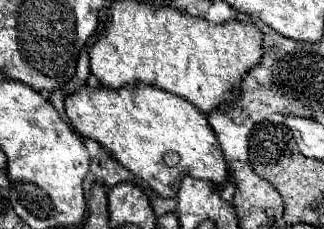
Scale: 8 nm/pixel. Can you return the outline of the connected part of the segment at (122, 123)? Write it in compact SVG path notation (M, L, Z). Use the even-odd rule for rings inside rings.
M145 84L121 90L93 90L85 86L65 100L65 112L81 138L99 142L121 166L161 198L173 198L183 176L207 180L217 188L229 184L231 172L207 116L175 94Z

